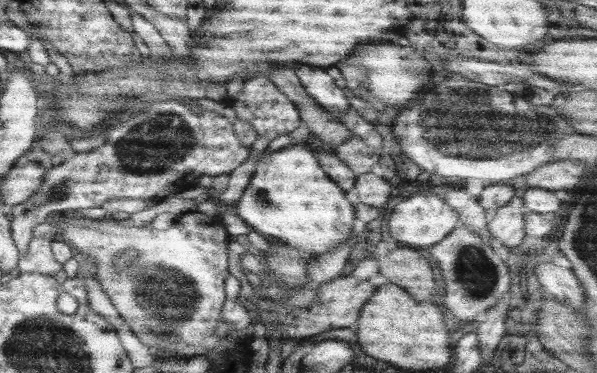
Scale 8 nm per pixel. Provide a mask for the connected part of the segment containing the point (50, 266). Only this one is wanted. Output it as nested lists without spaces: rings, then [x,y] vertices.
[[[32,237],[28,244],[27,254],[21,255],[18,260],[19,272],[34,272],[51,276],[55,271],[61,270],[62,265],[53,258],[50,243],[49,237]]]

